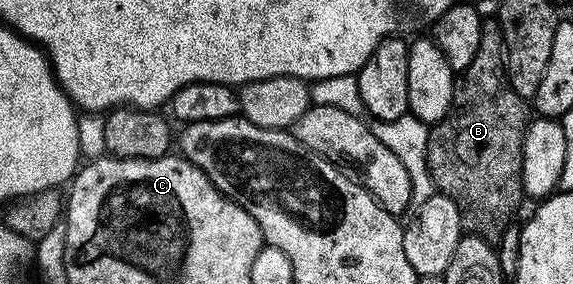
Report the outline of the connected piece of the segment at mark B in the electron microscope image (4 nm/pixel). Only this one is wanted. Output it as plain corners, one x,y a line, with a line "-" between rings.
494,18
482,21
480,50
472,58
472,66
461,73
454,90
454,101
448,114
439,124
430,128
426,161
434,187
441,195
456,202
460,210
463,229
471,236
480,236
484,240
497,241
507,227
512,224
513,216
524,201
522,187
522,151
527,127
532,119
531,109
506,77
506,58
502,50
502,29

